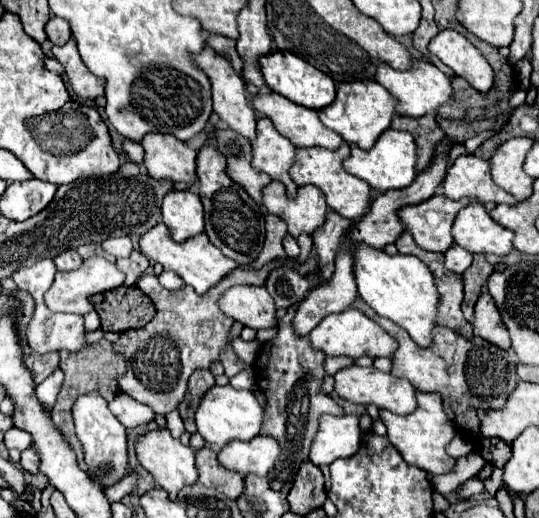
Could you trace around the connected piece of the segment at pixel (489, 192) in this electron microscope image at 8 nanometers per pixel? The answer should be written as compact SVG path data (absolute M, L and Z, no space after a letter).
M460 156L448 168L442 194L450 200L460 200L472 196L480 202L494 202L494 204L518 204L512 194L502 190L490 176L488 160L478 156Z

